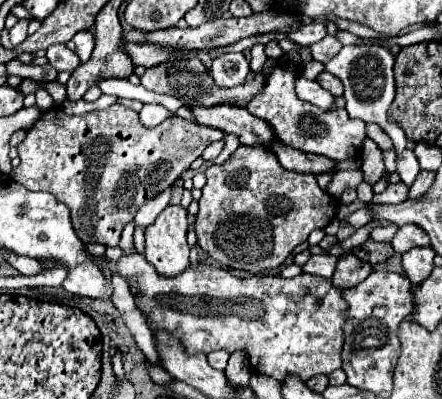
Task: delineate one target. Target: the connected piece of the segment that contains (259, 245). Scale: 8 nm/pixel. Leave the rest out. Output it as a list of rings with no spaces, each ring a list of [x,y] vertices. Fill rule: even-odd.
[[[238,146],[238,150],[220,166],[212,164],[208,170],[206,170],[206,186],[202,188],[202,198],[200,198],[200,212],[196,214],[196,234],[198,234],[198,244],[202,246],[204,252],[208,252],[210,258],[214,258],[216,262],[220,262],[222,266],[226,268],[240,268],[240,270],[246,270],[250,274],[260,274],[264,270],[272,270],[272,268],[278,268],[280,264],[284,264],[284,260],[292,254],[292,250],[300,244],[300,242],[306,242],[310,232],[316,230],[316,228],[326,228],[338,214],[338,200],[332,198],[326,190],[322,190],[316,182],[316,176],[312,174],[298,174],[298,172],[290,172],[290,170],[284,170],[276,158],[276,154],[272,154],[272,150],[268,148],[260,148],[260,146]]]

